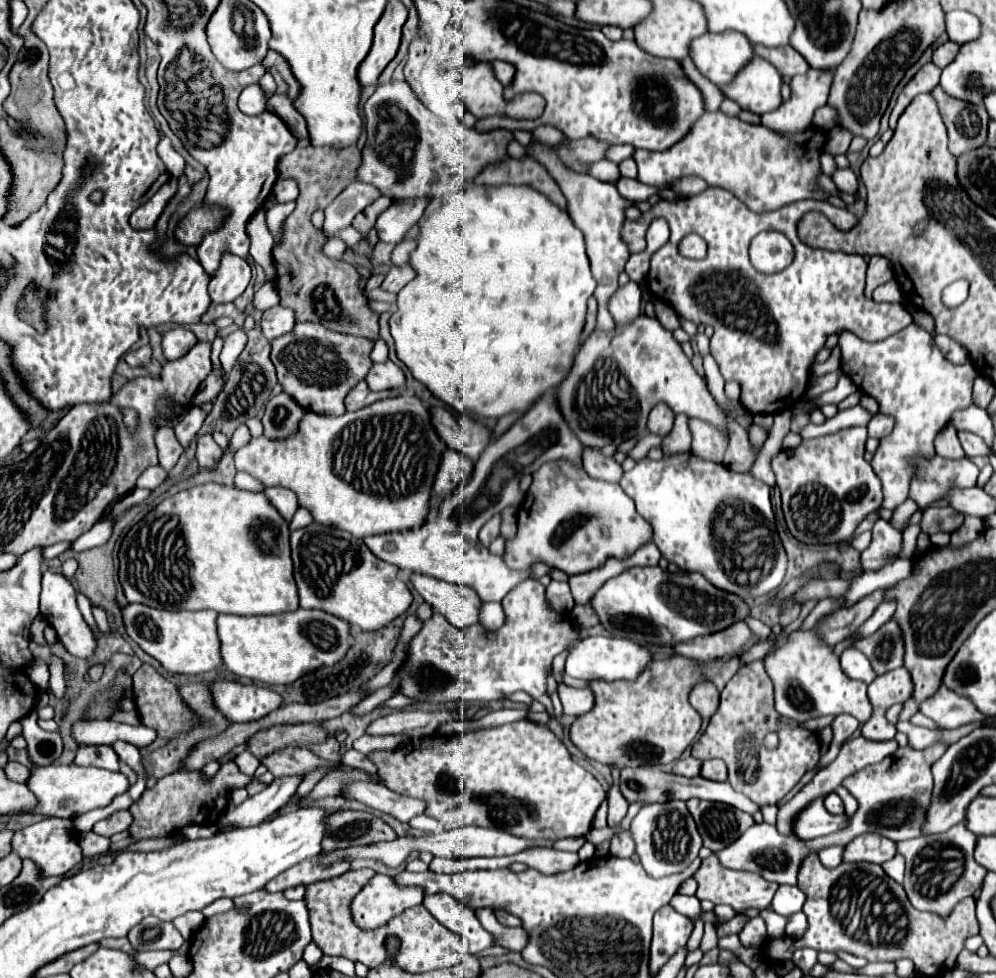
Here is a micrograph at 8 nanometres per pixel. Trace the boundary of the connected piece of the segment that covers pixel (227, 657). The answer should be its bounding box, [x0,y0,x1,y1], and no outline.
[216,607,350,685]

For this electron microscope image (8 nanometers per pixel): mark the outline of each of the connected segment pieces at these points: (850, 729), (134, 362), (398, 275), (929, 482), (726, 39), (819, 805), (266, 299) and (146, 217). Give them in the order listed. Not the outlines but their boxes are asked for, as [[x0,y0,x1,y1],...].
[[817,715,860,768],[126,345,152,367],[382,265,414,293],[910,455,980,509],[690,31,754,85],[794,799,848,839],[254,281,280,311],[130,179,176,229]]

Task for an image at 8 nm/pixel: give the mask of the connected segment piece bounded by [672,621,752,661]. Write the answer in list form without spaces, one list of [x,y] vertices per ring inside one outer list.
[[[738,621],[734,627],[726,627],[726,631],[718,631],[718,635],[702,635],[702,639],[694,639],[694,643],[678,643],[678,647],[672,649],[678,655],[686,655],[696,661],[710,661],[724,657],[726,653],[736,653],[750,639],[750,635],[750,627]]]

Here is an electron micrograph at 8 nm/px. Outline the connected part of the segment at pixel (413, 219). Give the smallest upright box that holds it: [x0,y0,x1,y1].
[376,199,428,245]

